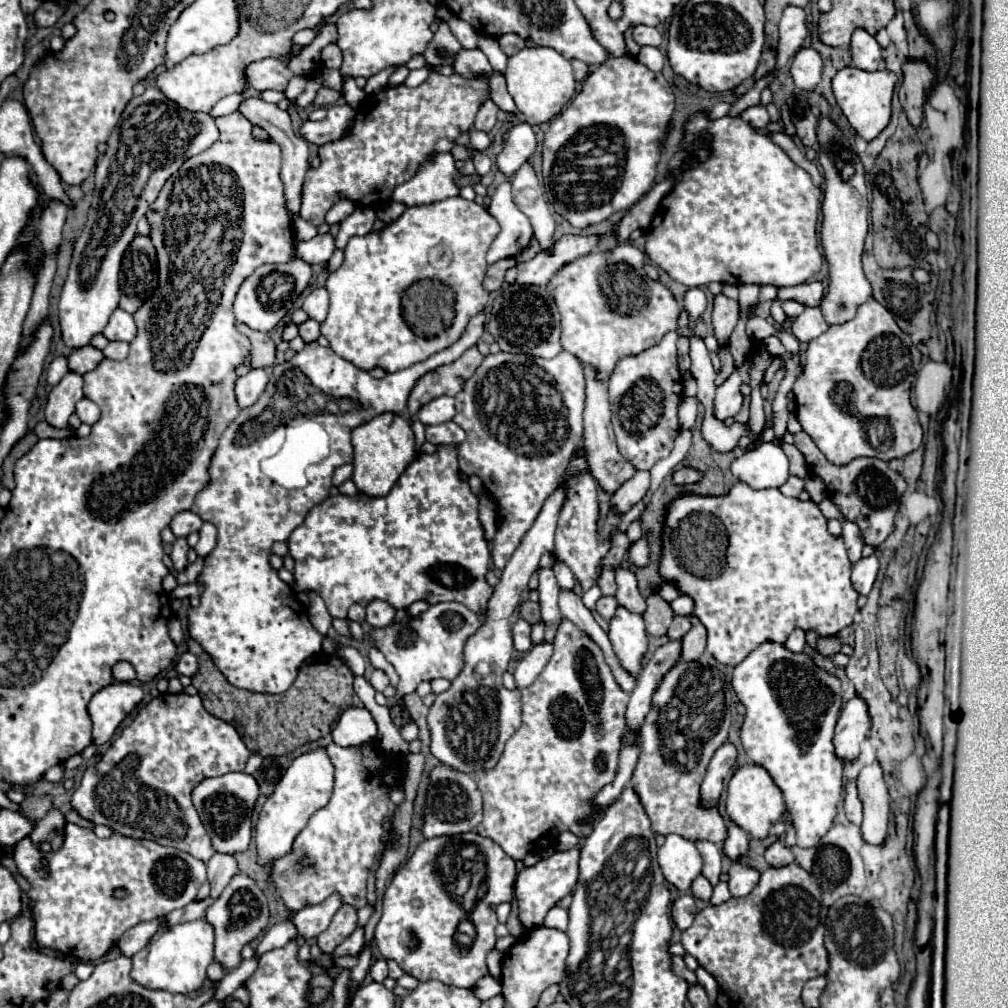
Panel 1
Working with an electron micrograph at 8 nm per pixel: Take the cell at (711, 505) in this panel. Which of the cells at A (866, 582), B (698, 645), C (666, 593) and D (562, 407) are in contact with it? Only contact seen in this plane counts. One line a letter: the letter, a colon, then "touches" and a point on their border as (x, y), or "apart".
A: touches (851, 582)
B: touches (705, 632)
C: touches (673, 585)
D: apart

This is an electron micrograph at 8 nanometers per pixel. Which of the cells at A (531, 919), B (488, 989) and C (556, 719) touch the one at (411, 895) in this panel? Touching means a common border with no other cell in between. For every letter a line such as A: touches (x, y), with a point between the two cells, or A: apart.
A: touches (514, 884)
B: touches (478, 979)
C: touches (496, 844)

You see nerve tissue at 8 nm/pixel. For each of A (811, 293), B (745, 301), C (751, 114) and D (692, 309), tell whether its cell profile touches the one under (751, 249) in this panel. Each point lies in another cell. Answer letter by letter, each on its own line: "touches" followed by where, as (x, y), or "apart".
A: touches (796, 285)
B: touches (750, 283)
C: touches (747, 122)
D: touches (694, 287)

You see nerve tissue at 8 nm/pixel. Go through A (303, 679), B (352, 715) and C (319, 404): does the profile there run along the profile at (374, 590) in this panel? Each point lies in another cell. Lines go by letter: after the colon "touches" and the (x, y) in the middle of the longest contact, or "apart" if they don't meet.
A: apart
B: apart
C: touches (304, 517)

